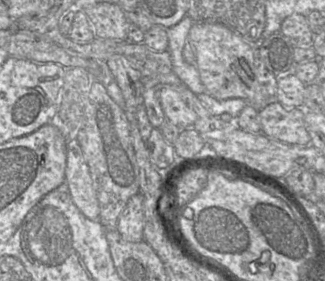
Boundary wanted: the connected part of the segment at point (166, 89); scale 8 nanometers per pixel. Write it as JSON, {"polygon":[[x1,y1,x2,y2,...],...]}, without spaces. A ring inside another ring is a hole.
{"polygon":[[160,86,157,95,168,121,184,129,192,128,195,115,176,89,169,86]]}

